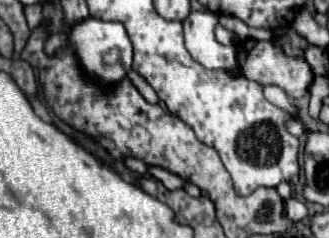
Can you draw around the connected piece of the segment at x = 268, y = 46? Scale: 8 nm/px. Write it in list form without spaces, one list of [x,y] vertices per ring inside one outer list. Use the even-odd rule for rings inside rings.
[[[244,40],[238,44],[238,64],[242,68],[242,74],[250,80],[256,80],[260,84],[272,84],[282,88],[290,100],[300,100],[306,92],[308,86],[312,84],[312,68],[304,58],[294,58],[286,56],[278,44],[266,42],[266,40]]]

